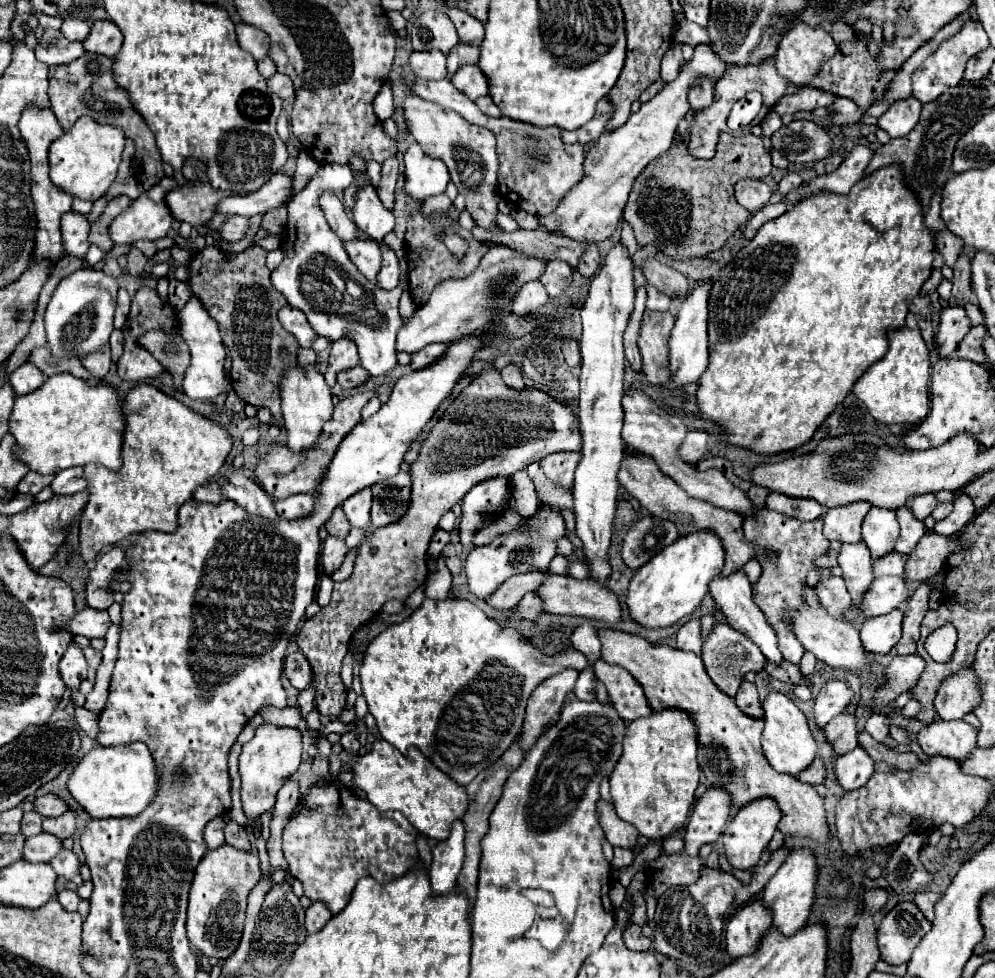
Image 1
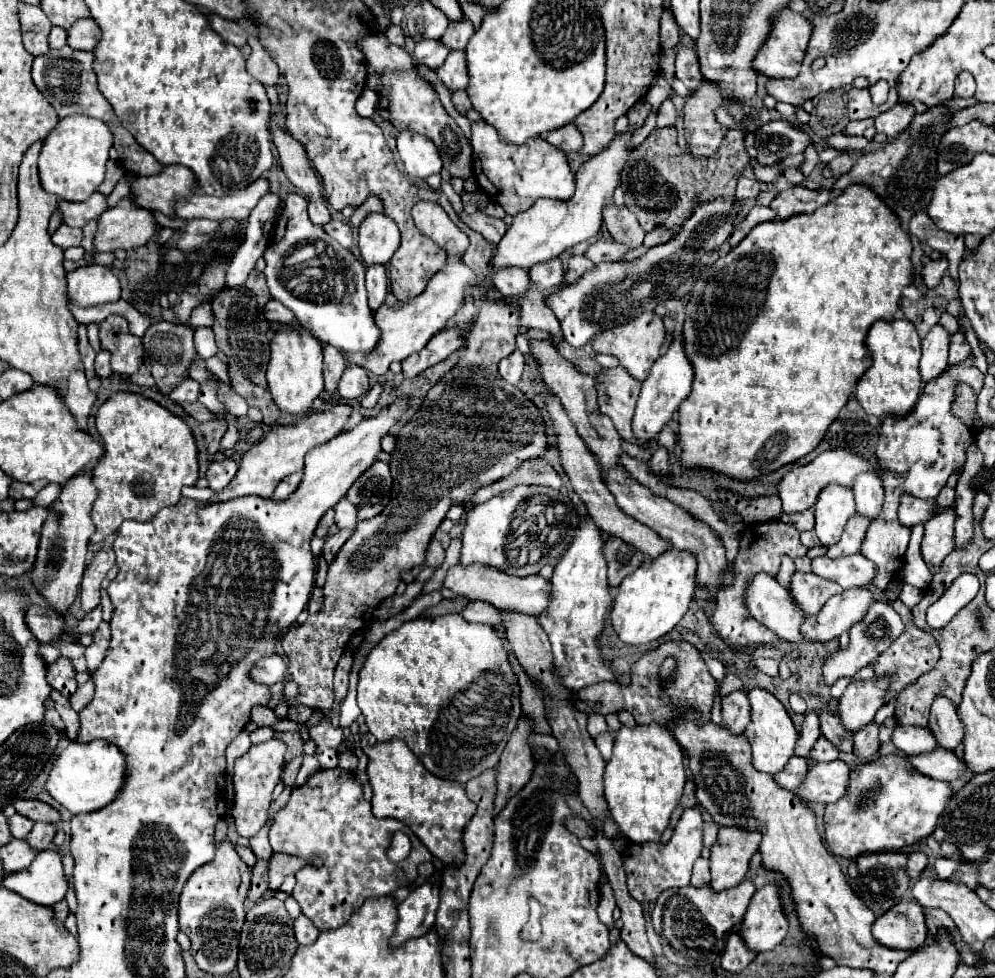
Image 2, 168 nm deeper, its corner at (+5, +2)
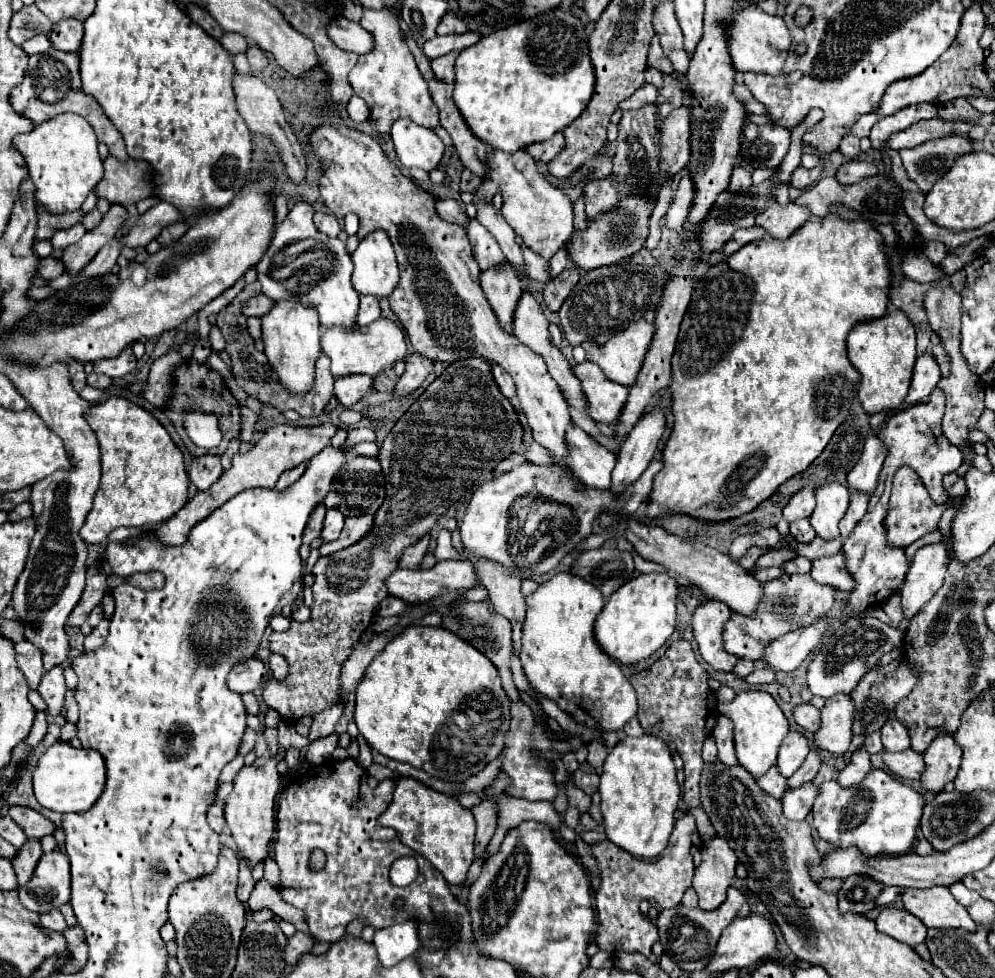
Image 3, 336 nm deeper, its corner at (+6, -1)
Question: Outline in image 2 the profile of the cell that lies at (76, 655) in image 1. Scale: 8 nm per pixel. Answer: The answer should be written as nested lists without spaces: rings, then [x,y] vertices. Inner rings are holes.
[[[59,658],[51,664],[47,664],[47,682],[53,690],[57,690],[65,698],[69,698],[77,688],[75,670],[71,666],[71,660],[69,658]]]

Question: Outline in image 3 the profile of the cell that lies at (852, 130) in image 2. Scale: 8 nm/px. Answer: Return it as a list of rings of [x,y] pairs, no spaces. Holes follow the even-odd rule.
[[[818,163],[818,167],[814,167],[814,169],[804,169],[800,165],[800,167],[794,169],[794,173],[790,177],[790,185],[796,187],[796,189],[806,189],[808,185],[812,185],[812,183],[816,183],[820,179],[822,169],[824,169],[824,163]]]

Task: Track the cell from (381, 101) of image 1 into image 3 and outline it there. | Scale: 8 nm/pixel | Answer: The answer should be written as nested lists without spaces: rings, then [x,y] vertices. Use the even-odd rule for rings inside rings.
[[[356,95],[350,99],[346,111],[348,111],[348,115],[350,115],[352,121],[358,121],[360,123],[360,121],[366,121],[368,119],[368,105],[360,97],[356,97]]]

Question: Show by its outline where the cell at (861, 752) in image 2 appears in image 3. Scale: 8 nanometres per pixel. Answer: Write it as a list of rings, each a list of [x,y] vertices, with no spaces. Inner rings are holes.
[[[860,747],[860,749],[856,749],[856,751],[852,753],[848,765],[840,771],[838,783],[840,783],[842,787],[858,785],[858,781],[862,781],[862,779],[866,777],[866,773],[870,771],[870,767],[872,767],[872,765],[870,765],[870,753],[868,753],[864,747]]]

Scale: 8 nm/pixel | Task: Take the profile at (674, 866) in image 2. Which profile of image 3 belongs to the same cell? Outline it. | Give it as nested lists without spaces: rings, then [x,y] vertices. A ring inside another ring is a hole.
[[[686,813],[676,821],[668,847],[650,861],[630,857],[630,853],[618,849],[618,845],[614,845],[612,841],[600,841],[592,845],[594,857],[598,859],[598,865],[602,869],[602,885],[596,891],[596,909],[600,921],[596,943],[602,951],[606,953],[638,951],[646,957],[652,953],[652,945],[658,941],[658,931],[654,929],[654,925],[646,925],[638,905],[642,899],[654,901],[660,909],[678,905],[684,891],[692,885],[692,877],[694,877],[692,855],[700,847],[702,847],[702,839],[696,831],[696,823],[690,813]]]

